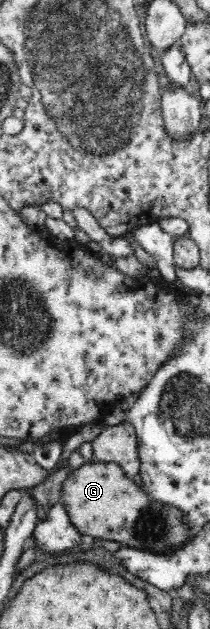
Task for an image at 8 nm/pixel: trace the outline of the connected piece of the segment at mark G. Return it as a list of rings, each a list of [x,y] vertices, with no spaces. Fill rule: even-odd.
[[[85,463],[62,481],[60,503],[71,525],[90,539],[118,541],[131,548],[166,552],[179,548],[194,535],[180,521],[180,511],[149,499],[137,479],[129,478],[116,463]]]

